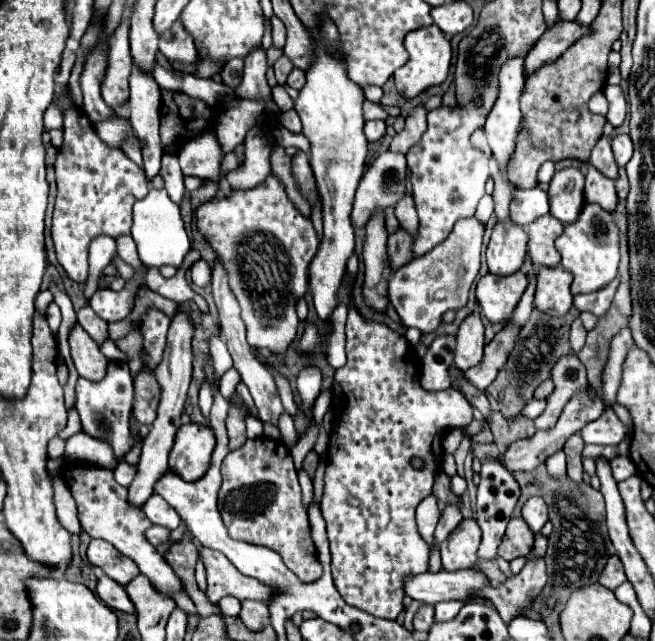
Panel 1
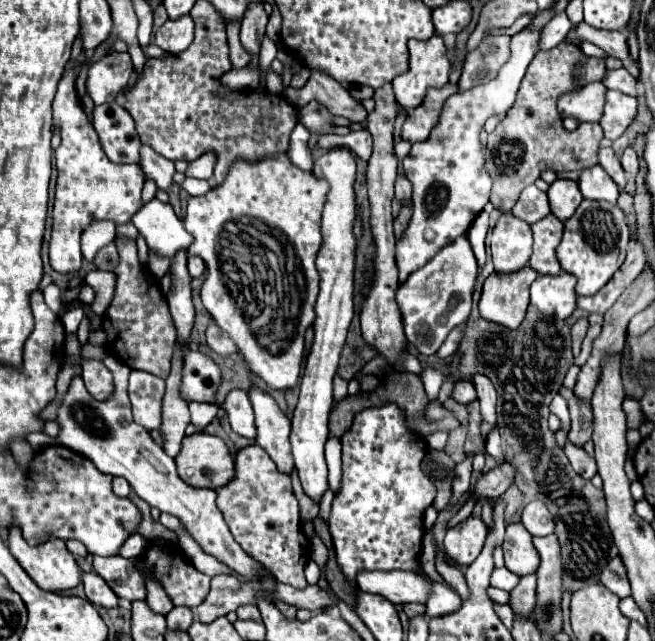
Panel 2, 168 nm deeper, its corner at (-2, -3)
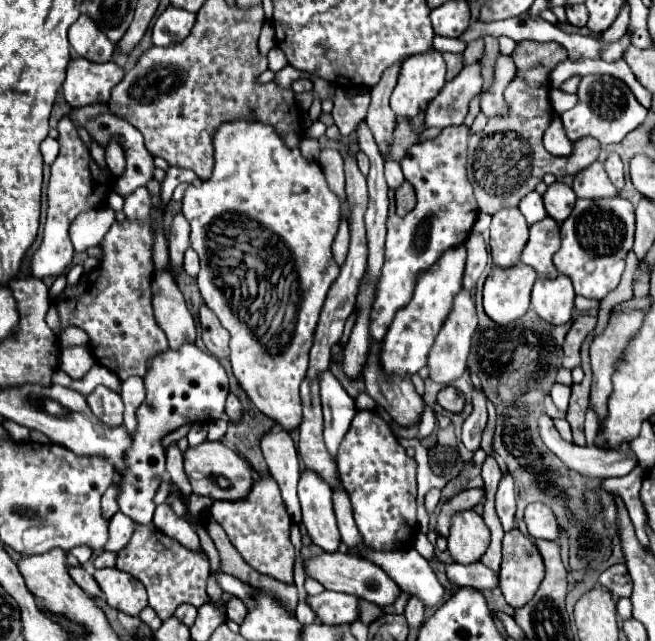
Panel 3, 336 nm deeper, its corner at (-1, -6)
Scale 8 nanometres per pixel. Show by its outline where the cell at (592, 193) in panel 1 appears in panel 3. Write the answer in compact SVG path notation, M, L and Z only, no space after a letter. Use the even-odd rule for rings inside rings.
M593 162L591 166L587 166L579 174L575 174L573 192L577 194L577 198L591 198L591 200L617 196L617 190L611 184L601 162Z

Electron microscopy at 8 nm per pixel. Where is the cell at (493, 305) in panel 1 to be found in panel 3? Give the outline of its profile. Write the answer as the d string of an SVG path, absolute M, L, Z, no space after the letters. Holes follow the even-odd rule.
M517 264L511 268L493 266L483 288L483 308L497 324L509 324L521 318L529 308L529 296L537 274Z

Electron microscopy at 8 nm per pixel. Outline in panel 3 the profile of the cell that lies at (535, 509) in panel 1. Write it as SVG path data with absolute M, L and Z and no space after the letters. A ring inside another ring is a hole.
M535 502L525 508L525 524L531 538L537 540L557 540L559 538L559 526L555 520L555 514L549 506Z

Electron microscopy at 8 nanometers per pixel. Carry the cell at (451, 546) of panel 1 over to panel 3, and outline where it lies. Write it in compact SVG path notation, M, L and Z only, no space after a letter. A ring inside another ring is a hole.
M461 510L451 518L451 532L449 532L449 552L455 562L459 564L471 564L485 554L485 546L489 544L489 530L485 530L483 518L475 510Z

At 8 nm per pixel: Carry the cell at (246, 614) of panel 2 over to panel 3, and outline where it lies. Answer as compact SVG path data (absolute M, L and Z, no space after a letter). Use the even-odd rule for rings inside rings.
M227 596L229 602L227 602L227 618L241 624L245 614L247 614L247 606L239 600L239 598L233 598L233 596Z

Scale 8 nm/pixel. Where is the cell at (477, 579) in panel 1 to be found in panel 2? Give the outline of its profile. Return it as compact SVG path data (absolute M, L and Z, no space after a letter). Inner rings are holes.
M362 571L358 585L362 591L378 593L396 605L426 603L432 589L432 581L426 575L406 571Z

